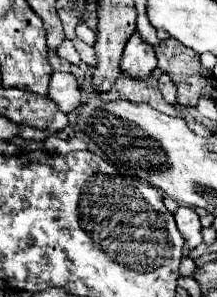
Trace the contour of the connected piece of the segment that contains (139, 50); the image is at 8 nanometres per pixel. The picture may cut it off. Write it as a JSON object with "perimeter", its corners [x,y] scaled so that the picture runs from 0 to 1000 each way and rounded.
{"perimeter":[[[631,111],[585,138],[585,158],[558,192],[558,239],[594,259],[668,266],[724,226],[705,152],[668,145]]]}

